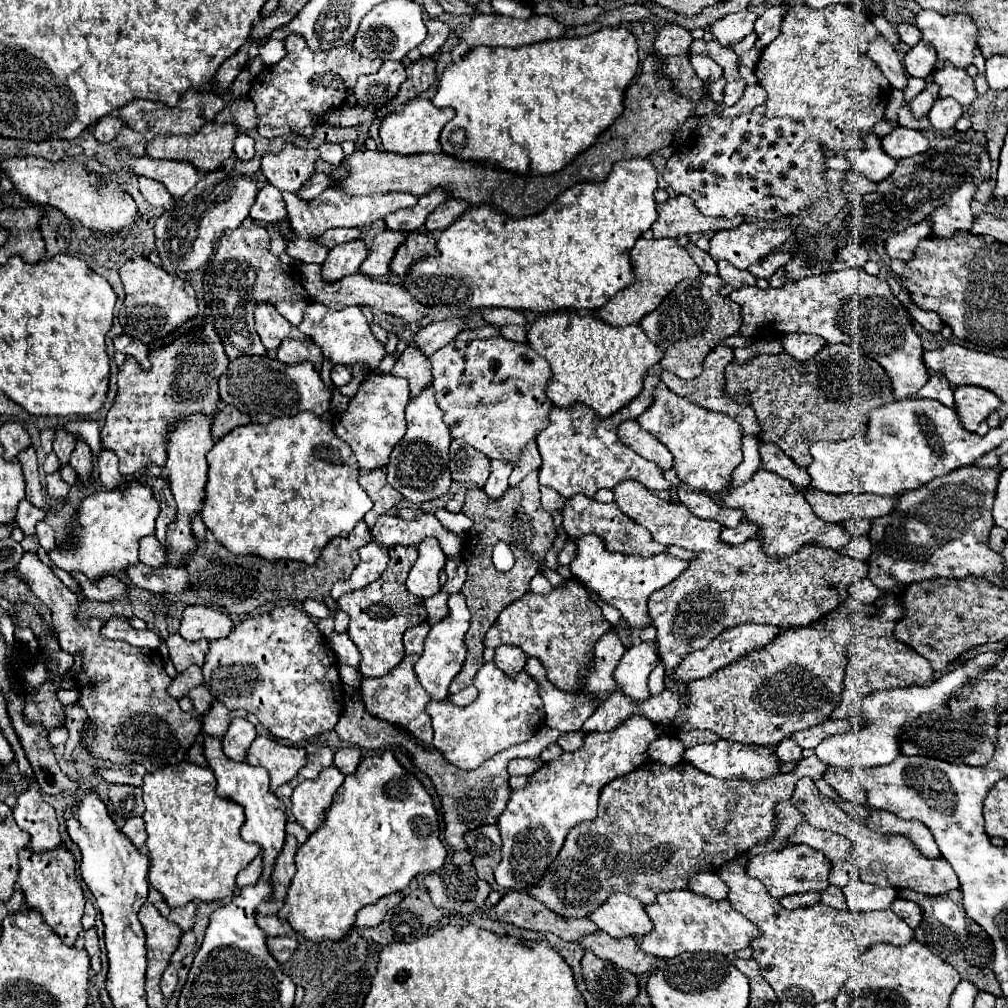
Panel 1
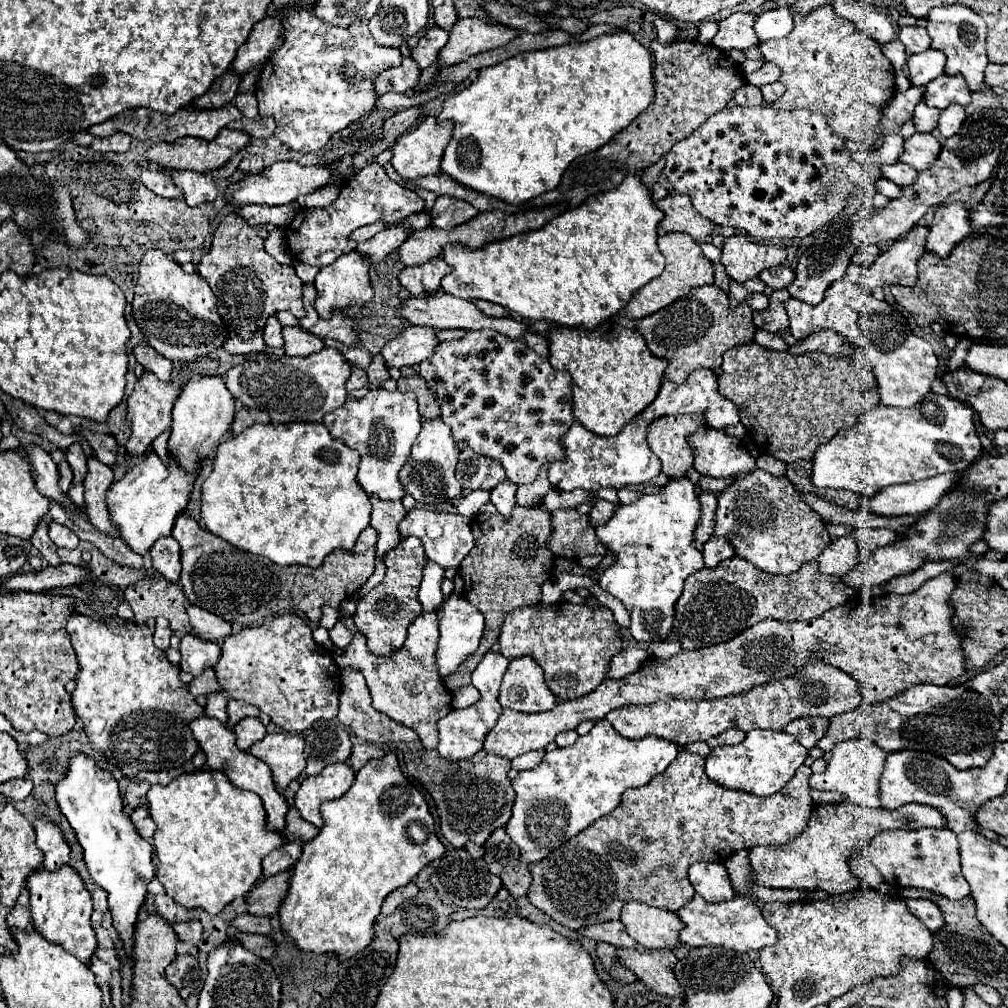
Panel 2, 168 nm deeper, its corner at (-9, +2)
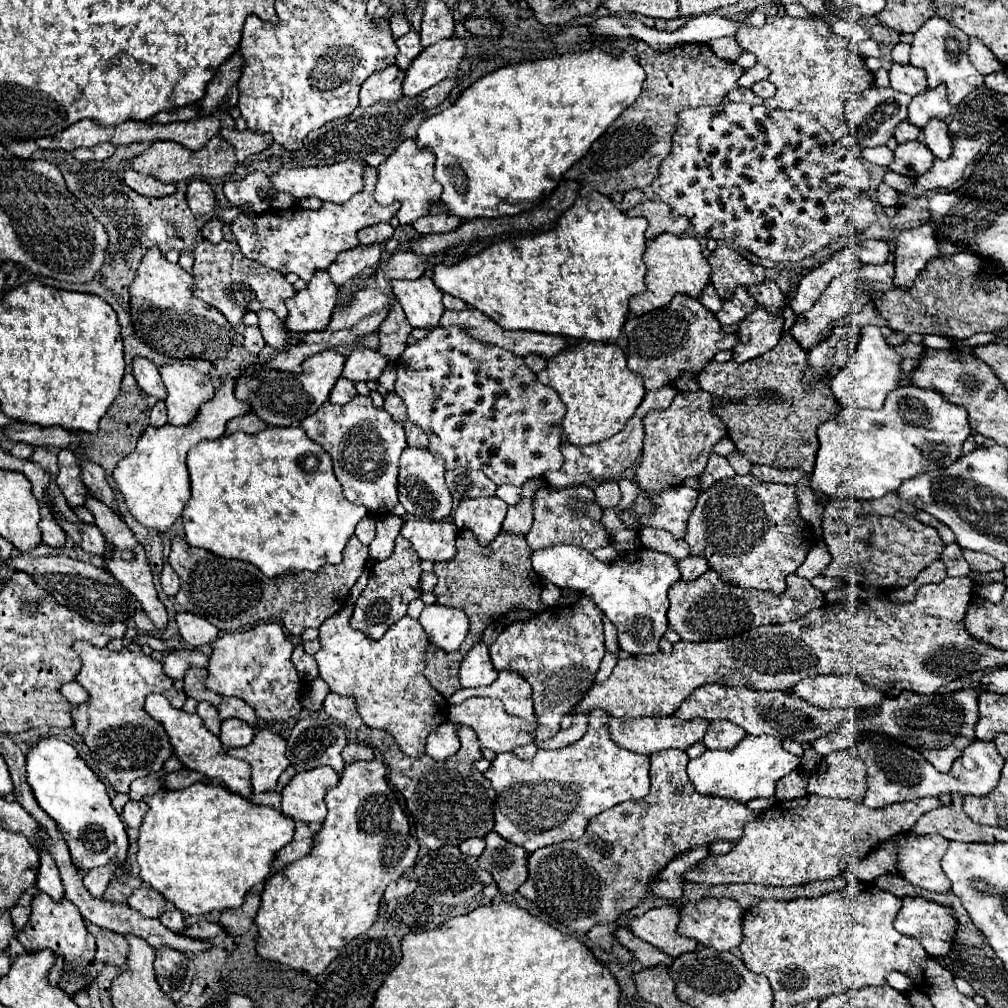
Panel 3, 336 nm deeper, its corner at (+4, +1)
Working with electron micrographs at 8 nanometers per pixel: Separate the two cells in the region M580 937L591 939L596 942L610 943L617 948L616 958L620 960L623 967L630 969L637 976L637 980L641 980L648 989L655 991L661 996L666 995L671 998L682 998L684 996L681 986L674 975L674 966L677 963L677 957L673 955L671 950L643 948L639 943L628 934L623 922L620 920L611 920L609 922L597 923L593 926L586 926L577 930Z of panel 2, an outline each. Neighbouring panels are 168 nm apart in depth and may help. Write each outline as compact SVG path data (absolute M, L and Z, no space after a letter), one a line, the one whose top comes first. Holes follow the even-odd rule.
M611 920L609 922L597 923L593 926L586 926L577 930L580 937L591 939L596 942L610 943L614 947L634 948L644 950L639 943L628 934L623 922L620 920Z
M618 947L616 958L620 960L623 967L630 969L637 976L637 980L641 980L648 989L671 998L684 996L673 971L678 959L671 950L648 950L647 948L637 950Z

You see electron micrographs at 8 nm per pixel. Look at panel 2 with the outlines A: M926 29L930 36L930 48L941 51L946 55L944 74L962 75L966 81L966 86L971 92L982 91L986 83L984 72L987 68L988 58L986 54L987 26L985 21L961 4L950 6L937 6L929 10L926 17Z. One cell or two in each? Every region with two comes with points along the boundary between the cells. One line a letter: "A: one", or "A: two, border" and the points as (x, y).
A: one

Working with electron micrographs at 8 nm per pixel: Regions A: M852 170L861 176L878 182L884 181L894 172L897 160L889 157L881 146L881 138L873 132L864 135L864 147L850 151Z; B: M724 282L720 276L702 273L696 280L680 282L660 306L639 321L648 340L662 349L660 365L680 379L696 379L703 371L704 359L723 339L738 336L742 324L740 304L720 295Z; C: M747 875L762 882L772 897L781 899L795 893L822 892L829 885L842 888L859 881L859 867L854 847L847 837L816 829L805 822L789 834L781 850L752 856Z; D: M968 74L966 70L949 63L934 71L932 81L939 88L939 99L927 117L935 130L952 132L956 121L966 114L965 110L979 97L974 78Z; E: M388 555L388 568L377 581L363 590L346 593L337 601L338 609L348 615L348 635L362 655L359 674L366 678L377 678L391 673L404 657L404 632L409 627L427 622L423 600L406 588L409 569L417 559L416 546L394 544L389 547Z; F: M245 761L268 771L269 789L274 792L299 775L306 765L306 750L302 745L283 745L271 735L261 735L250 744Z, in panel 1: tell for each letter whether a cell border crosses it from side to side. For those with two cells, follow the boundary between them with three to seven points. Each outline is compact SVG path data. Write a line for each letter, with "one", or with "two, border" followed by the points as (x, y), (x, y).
A: one
B: one
C: two, border (782, 847), (802, 843), (819, 850), (830, 861), (830, 884)
D: two, border (939, 98), (949, 96), (965, 109)
E: one
F: one

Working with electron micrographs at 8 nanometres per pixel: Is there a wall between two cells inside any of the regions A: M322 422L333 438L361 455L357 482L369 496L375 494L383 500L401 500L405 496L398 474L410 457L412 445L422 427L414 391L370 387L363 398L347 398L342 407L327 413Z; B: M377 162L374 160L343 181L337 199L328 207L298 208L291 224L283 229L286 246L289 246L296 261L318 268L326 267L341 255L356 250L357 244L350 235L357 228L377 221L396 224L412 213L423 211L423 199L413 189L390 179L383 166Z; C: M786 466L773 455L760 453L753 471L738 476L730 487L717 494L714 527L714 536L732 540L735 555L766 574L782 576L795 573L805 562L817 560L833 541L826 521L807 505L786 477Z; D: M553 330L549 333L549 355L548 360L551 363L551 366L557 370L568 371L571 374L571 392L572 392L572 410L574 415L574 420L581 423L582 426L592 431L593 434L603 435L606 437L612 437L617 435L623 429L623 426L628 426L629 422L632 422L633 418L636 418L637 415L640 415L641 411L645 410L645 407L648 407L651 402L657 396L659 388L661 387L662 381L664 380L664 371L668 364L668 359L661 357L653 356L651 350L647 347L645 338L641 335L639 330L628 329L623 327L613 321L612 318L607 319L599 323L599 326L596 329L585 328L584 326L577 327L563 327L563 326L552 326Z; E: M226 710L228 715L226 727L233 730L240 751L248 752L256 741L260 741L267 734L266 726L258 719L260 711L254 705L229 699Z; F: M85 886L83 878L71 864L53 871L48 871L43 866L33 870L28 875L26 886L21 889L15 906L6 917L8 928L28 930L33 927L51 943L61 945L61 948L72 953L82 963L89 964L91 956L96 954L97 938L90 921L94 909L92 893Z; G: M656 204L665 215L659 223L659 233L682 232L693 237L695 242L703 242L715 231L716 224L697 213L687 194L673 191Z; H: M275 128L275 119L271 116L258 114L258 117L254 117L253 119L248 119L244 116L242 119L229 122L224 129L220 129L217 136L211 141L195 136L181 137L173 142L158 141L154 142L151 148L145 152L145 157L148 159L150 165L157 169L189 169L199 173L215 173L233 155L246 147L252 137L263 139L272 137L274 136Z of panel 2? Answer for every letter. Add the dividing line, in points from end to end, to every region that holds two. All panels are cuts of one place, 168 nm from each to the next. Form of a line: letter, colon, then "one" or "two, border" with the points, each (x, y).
A: one
B: one
C: two, border (756, 468), (762, 468), (770, 474), (784, 475)
D: one
E: two, border (257, 717), (244, 716), (232, 729)
F: two, border (26, 885), (29, 891), (31, 926)
G: one
H: two, border (226, 125), (228, 128), (243, 130), (252, 136)

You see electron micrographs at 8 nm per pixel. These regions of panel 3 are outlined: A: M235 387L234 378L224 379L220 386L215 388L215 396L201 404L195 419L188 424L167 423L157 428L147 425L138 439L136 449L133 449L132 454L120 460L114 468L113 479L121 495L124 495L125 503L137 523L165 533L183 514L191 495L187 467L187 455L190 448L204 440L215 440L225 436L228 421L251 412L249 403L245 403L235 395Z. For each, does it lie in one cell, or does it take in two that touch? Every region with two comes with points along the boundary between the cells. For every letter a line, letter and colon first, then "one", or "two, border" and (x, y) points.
A: one

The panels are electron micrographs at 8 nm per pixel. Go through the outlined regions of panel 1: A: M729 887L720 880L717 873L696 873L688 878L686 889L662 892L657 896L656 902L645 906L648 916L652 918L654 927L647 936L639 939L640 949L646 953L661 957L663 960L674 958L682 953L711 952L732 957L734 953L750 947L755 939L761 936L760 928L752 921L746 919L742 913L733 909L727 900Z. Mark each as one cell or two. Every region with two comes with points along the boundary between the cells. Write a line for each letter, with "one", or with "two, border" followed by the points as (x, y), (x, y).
A: two, border (686, 888), (697, 895), (705, 896), (711, 900), (726, 900)

